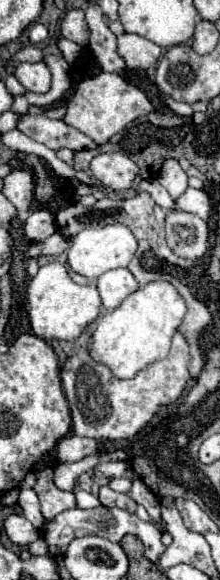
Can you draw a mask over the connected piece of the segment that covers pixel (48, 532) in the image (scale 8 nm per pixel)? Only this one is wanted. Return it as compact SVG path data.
M20 487L20 493L18 493L18 505L22 507L22 515L24 515L38 531L42 531L44 541L46 541L46 545L48 545L48 551L50 551L54 557L66 553L66 547L68 547L68 543L74 539L74 533L90 533L90 535L98 535L98 537L104 537L104 539L108 537L108 539L114 541L114 543L118 543L126 533L132 533L132 535L136 535L136 537L142 539L142 543L144 543L144 547L146 547L146 557L148 557L152 563L156 563L158 557L160 557L160 555L164 553L164 549L166 549L166 547L162 545L162 541L160 541L162 533L154 527L154 523L142 521L142 519L138 519L134 513L128 513L128 511L118 509L118 507L104 507L104 505L98 505L98 507L94 507L94 509L78 509L78 507L74 507L74 509L66 509L66 511L58 513L54 519L44 519L42 513L40 513L40 503L38 503L36 491L34 491L34 489L22 489L22 487Z

